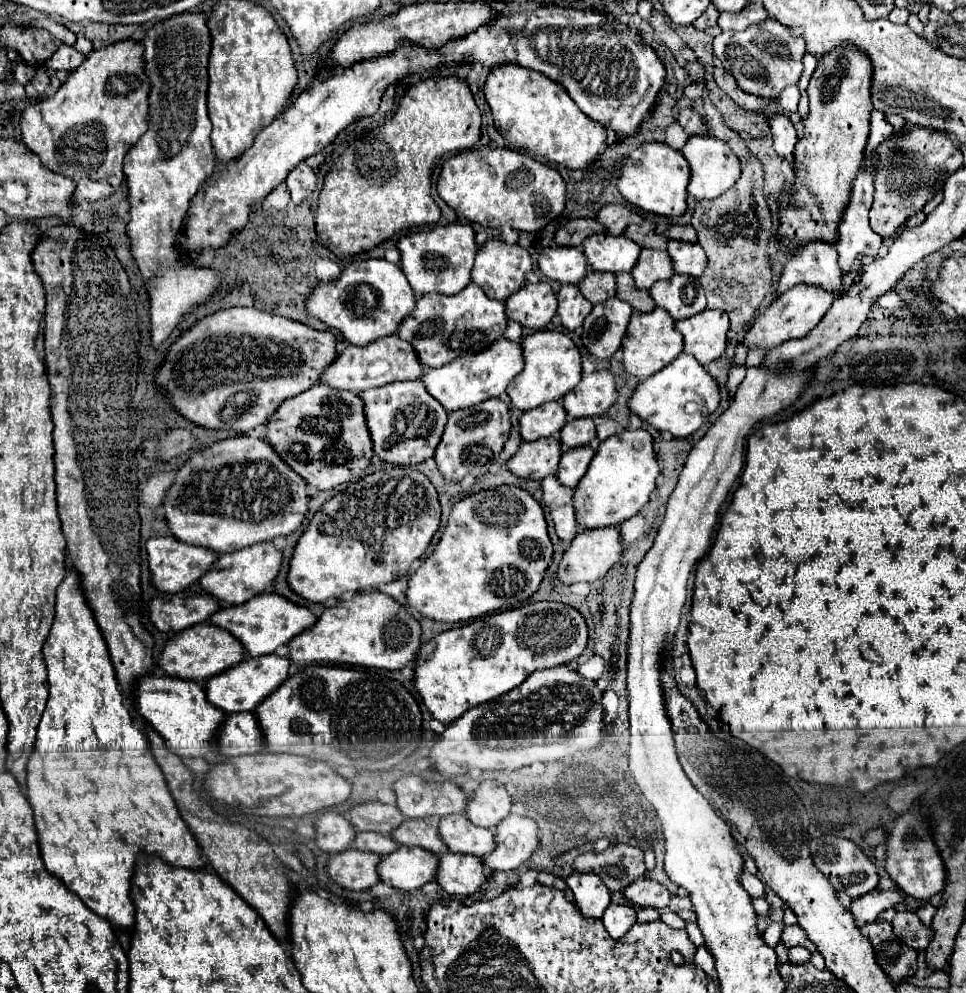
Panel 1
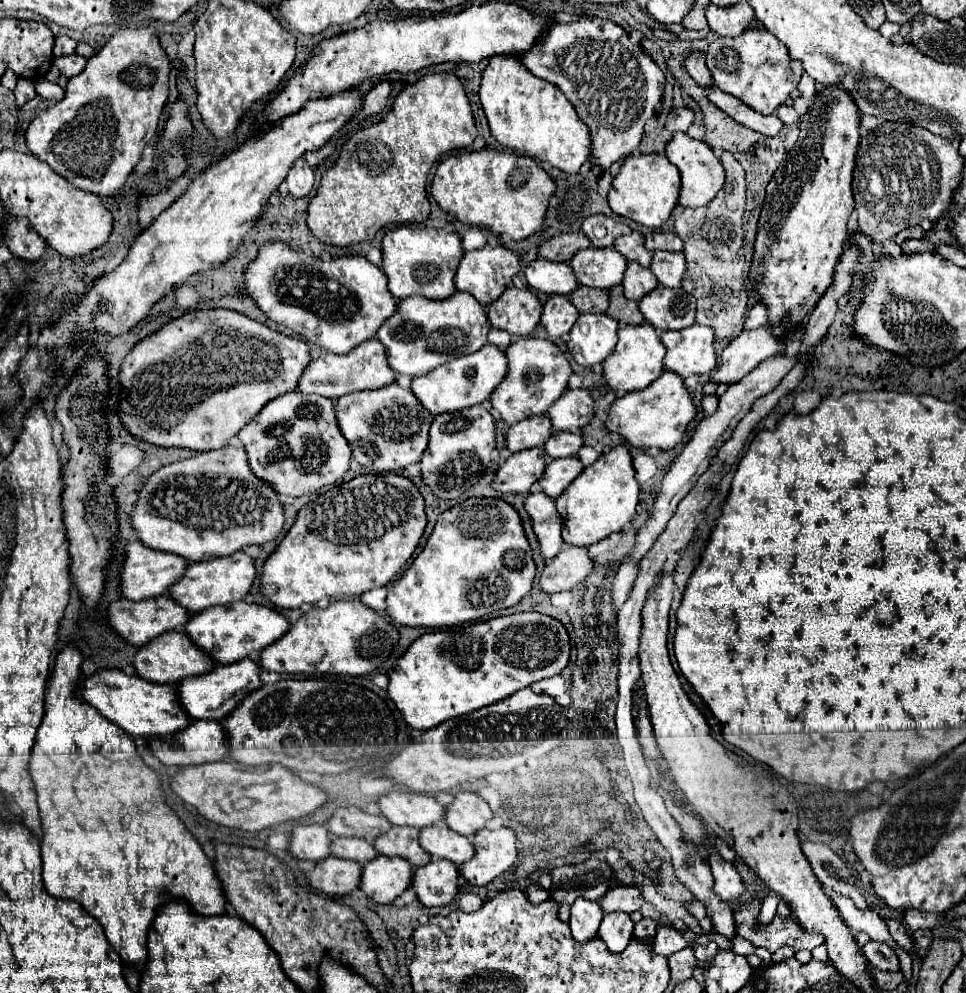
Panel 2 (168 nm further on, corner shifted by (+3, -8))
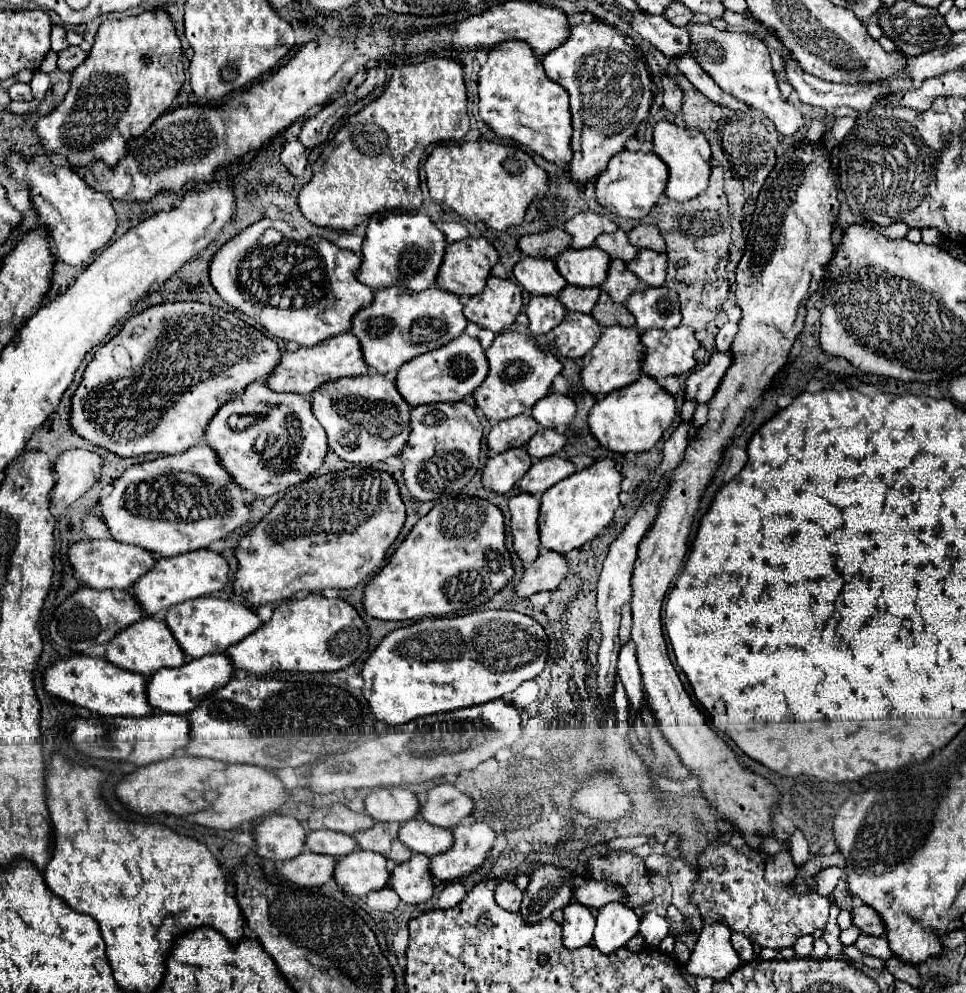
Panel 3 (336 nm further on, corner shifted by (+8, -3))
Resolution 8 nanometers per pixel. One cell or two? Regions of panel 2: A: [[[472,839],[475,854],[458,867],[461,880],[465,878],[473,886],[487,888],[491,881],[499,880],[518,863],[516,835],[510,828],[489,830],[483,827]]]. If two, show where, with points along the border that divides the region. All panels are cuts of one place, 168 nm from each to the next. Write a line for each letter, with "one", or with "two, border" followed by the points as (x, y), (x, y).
A: one

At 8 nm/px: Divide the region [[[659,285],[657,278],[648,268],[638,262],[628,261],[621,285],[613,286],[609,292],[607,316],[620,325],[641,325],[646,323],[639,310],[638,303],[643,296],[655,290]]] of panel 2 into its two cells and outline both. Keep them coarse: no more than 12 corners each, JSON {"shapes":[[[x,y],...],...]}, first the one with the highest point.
{"shapes":[[[627,262],[625,298],[639,303],[659,282],[651,270]],[[623,286],[609,292],[607,316],[620,325],[646,323]]]}

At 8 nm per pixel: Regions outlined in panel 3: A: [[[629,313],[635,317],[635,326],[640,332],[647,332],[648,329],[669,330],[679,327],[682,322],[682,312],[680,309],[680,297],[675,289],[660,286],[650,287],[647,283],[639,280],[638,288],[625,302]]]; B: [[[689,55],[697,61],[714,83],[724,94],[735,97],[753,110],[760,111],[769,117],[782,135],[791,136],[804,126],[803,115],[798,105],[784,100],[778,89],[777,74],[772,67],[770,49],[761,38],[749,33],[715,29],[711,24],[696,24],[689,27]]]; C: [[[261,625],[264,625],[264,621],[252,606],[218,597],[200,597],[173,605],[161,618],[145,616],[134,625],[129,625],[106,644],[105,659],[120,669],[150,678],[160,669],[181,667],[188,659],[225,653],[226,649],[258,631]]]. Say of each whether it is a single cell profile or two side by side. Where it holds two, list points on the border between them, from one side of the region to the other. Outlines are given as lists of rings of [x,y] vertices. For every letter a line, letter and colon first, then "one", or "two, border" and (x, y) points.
A: one
B: one
C: two, border (161, 617), (174, 638), (188, 658)

